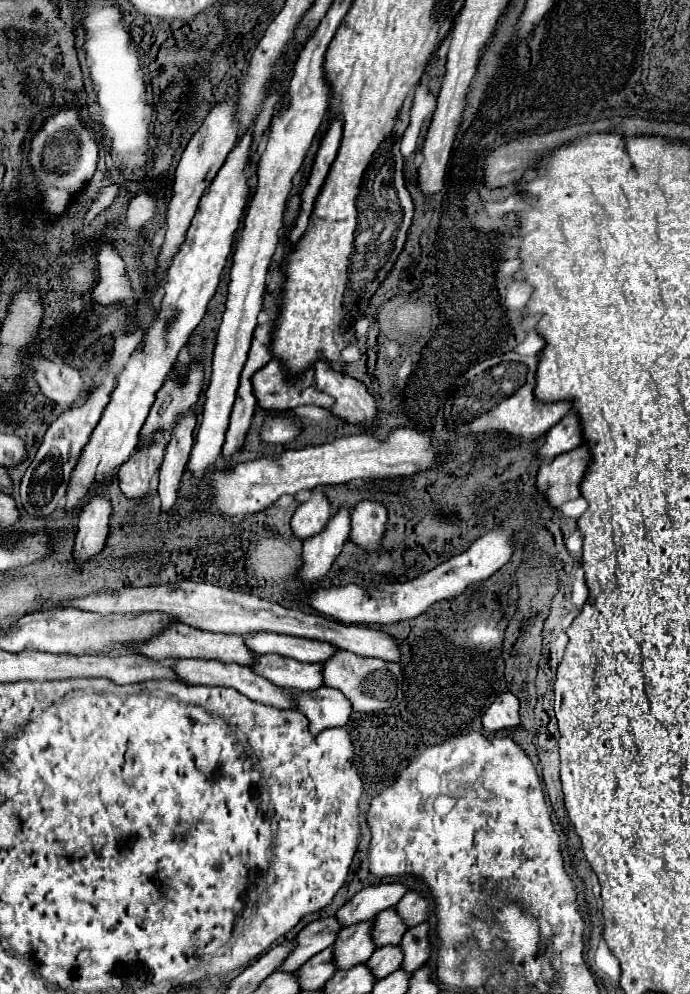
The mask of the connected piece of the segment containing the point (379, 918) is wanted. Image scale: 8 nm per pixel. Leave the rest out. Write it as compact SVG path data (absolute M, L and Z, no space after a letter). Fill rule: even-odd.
M394 907L382 911L380 915L376 915L376 927L374 927L374 941L378 947L382 945L394 945L400 943L400 939L404 937L404 933L408 931L408 925L400 919L398 911Z

